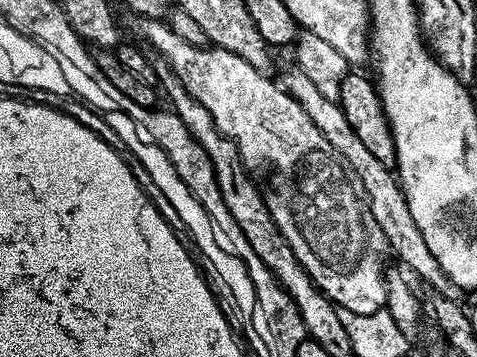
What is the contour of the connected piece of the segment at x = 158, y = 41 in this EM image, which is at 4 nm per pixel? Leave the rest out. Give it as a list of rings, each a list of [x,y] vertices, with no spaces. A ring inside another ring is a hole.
[[[161,19],[140,20],[137,31],[153,46],[152,50],[169,62],[175,69],[175,77],[183,81],[183,89],[211,113],[211,121],[237,147],[241,164],[254,177],[269,176],[263,182],[265,204],[283,237],[287,237],[287,245],[295,253],[295,257],[307,269],[313,278],[313,284],[329,298],[338,308],[349,309],[352,313],[374,314],[386,306],[385,298],[389,292],[387,286],[387,266],[385,258],[390,258],[389,242],[383,237],[383,229],[379,229],[379,221],[371,213],[371,205],[367,193],[363,189],[363,181],[359,181],[359,173],[351,169],[351,165],[315,129],[315,121],[307,117],[303,105],[295,101],[284,86],[272,83],[270,76],[253,68],[241,56],[228,52],[217,46],[196,47],[183,41],[171,31]]]

